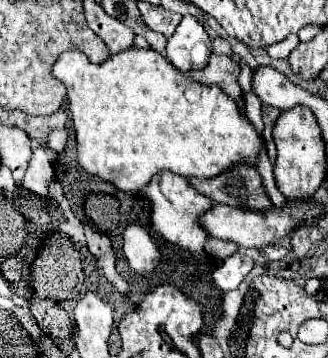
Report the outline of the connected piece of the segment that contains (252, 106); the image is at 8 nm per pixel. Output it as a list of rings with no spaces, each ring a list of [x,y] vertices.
[[[250,91],[250,93],[244,95],[244,111],[246,111],[246,117],[254,123],[256,131],[262,135],[262,129],[264,129],[264,123],[262,123],[262,119],[260,119],[262,103],[258,101],[258,97],[254,97],[254,91]]]

